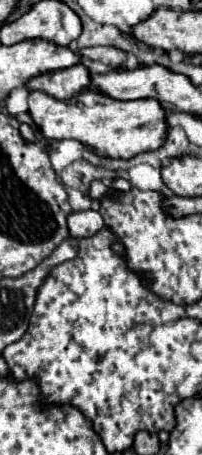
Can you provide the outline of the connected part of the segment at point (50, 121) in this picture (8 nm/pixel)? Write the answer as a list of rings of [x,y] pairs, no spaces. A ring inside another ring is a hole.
[[[91,88],[65,102],[59,102],[43,92],[31,92],[29,114],[47,140],[79,140],[103,158],[129,160],[137,154],[157,150],[165,142],[169,130],[167,112],[157,100],[109,100],[109,96],[97,96]]]

